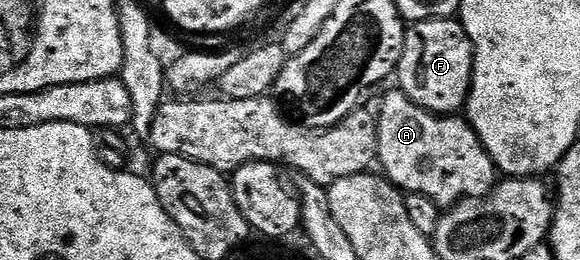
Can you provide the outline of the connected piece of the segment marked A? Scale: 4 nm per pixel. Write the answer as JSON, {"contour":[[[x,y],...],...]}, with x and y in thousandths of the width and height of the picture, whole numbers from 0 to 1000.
{"contour":[[[688,346],[666,358],[652,412],[652,577],[652,631],[662,642],[659,662],[667,688],[698,742],[733,750],[766,808],[797,769],[822,769],[840,754],[859,704],[857,638],[805,458],[736,431]]]}

